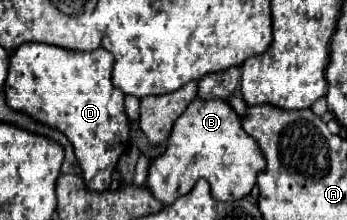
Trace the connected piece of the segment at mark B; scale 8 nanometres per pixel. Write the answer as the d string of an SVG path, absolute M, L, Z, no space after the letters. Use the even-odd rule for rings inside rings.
M192 100L186 112L174 122L168 138L168 150L150 164L148 190L164 204L188 194L194 184L204 178L210 184L212 198L220 202L242 200L256 186L256 178L264 172L266 160L240 124L238 114L226 100Z

